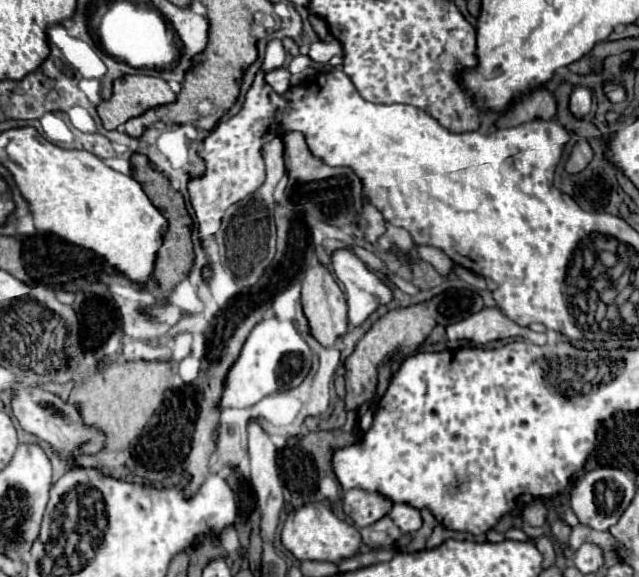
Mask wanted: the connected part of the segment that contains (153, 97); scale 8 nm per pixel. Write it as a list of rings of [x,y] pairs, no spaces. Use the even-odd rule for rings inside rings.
[[[127,74],[113,82],[113,94],[97,106],[105,130],[115,130],[125,120],[139,116],[145,108],[155,108],[175,100],[175,92],[163,78]]]

